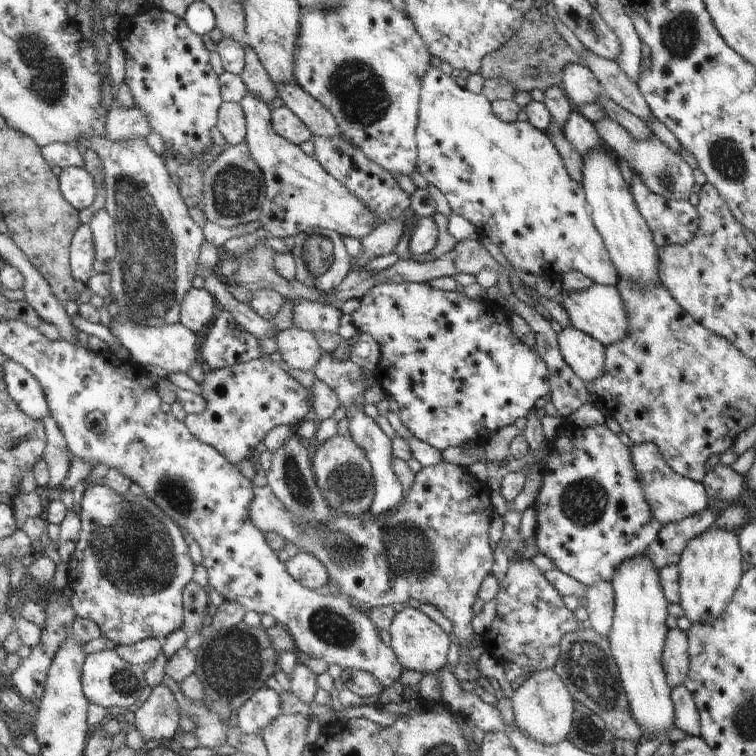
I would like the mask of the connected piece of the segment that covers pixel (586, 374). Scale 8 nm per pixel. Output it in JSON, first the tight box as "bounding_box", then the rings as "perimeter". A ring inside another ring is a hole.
{"bounding_box":[557,325,605,382],"perimeter":[[[572,325],[557,333],[557,343],[562,358],[584,382],[600,378],[605,363],[603,344]]]}

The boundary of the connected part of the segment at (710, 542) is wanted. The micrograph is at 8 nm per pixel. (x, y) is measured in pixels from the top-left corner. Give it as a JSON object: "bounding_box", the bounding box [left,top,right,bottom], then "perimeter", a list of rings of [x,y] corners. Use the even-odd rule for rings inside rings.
{"bounding_box":[677,527,742,623],"perimeter":[[[710,527],[688,541],[677,564],[680,606],[691,623],[712,622],[724,612],[737,589],[742,571],[742,549],[737,533],[724,527]]]}

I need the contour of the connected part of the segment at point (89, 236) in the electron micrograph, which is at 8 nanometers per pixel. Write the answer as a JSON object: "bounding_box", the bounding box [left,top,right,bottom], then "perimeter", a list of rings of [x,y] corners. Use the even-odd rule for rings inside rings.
{"bounding_box":[69,224,94,285],"perimeter":[[[81,224],[72,237],[69,250],[69,265],[71,266],[72,276],[86,285],[90,277],[94,274],[94,261],[93,234],[88,224]]]}

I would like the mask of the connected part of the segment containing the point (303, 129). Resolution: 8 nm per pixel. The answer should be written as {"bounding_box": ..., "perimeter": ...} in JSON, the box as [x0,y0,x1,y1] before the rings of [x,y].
{"bounding_box":[271,105,314,146],"perimeter":[[[286,105],[272,108],[271,121],[273,129],[292,144],[300,146],[312,141],[314,136],[311,130]]]}

